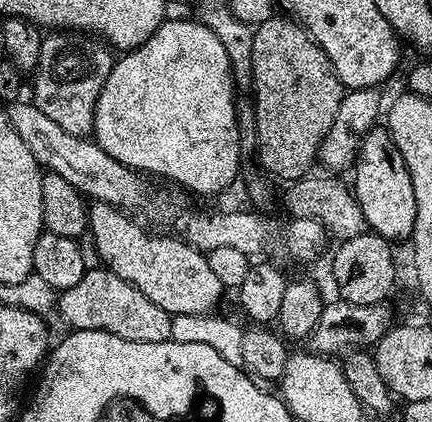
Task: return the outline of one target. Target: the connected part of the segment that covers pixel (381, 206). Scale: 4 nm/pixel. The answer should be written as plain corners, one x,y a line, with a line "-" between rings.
373,127
360,141
360,152
354,166
356,173
356,185
354,181
354,192
362,215
366,215
366,223
369,230
380,237
385,237
389,243
397,243
403,239
411,238
414,231
414,219
416,218
416,200
414,199
414,183
410,179
410,171
398,151
398,147
392,142
387,128

